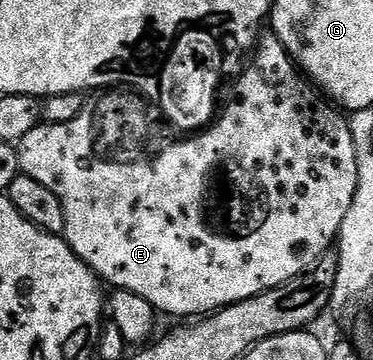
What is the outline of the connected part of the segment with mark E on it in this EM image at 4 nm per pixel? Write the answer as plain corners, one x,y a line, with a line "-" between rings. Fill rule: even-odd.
273,34
266,35
258,37
255,59
245,70
245,74
240,76
239,85
235,87
234,99
223,109
213,128
206,131
202,140
169,146
161,154
160,160
147,168
114,168
111,164
99,164
99,160
91,156
91,140
87,137
87,127
91,125
91,119
89,114
81,110
76,111
72,120
51,122
55,124
40,123
38,128
29,130
29,134
25,134
25,138
17,145
22,175
37,178
41,186
49,186
49,190
57,194
65,210
65,226
61,235
73,250
73,254
84,260
95,271
100,281
108,285
111,283
112,289
124,288
133,294
141,294
145,302
155,307
156,313
168,312
171,316
202,318
218,309
226,308
228,304
260,296
262,292
273,290
297,278
328,255
330,248
327,247
336,243
341,222
345,222
345,214
349,214
349,206
353,206
353,198
357,194
357,154
348,117
338,107
328,103
308,83
304,73
297,67
279,39

